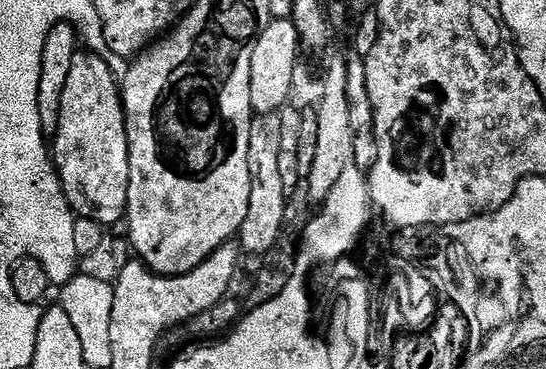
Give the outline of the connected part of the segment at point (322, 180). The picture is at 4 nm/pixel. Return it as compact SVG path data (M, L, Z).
M336 61L324 73L324 90L320 93L320 105L315 106L318 115L318 151L314 151L311 161L310 175L306 178L308 199L312 203L323 203L338 179L342 179L342 171L354 164L354 135L350 132L350 98L346 95L348 82L348 62Z

